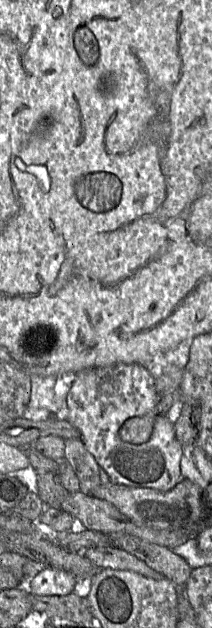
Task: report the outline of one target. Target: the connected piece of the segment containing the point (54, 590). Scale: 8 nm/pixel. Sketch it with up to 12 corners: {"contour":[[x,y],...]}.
{"contour":[[47,565],[33,577],[32,595],[73,593],[77,578]]}

